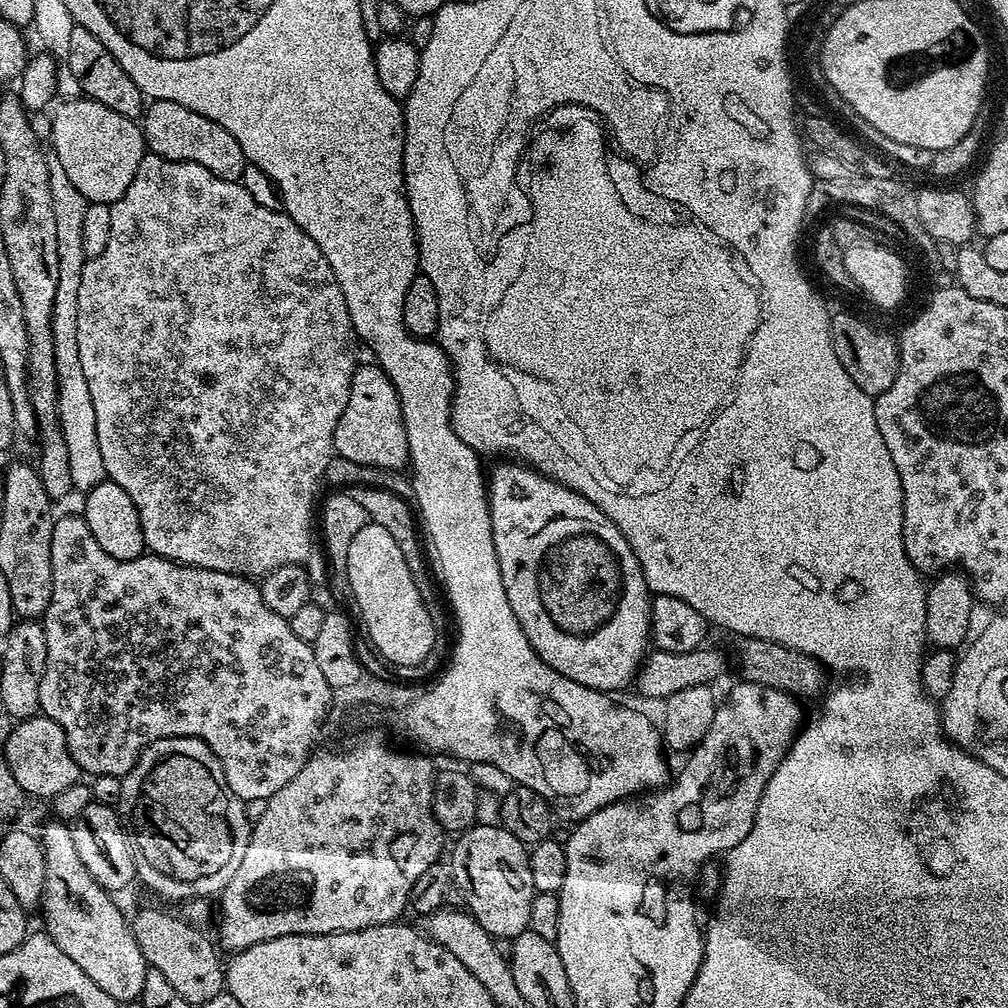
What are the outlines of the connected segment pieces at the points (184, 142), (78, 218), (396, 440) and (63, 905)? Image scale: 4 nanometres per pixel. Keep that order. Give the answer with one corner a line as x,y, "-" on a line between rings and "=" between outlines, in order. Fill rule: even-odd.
151,101
144,110
142,131
144,143
151,155
206,166
210,174
223,180
239,181
244,175
246,161
242,146
234,134
230,134
230,130
222,130
222,126
218,126
218,122
210,122
210,118
194,110
186,110
186,106
178,106
178,102
=
55,162
49,163
50,170
50,198
54,198
54,227
58,230
58,290
54,293
54,308
52,310
52,330
54,336
54,366
58,374
58,418
60,419
60,429
62,430
62,438
66,438
66,451
70,457
70,482
73,489
80,494
87,494
94,486
98,486
103,480
108,479
106,474
106,465
102,462
102,450
98,446
98,422
94,419
94,401
90,398
90,386
86,383
86,374
82,371
82,358
78,358
78,289
82,283
82,270
86,263
86,255
84,256
84,223
88,220
88,208
90,202
82,194
78,194
78,190
74,190
74,182
70,182
70,178
66,178
66,170
62,170
62,166
=
361,363
354,370
350,398
346,398
346,410
342,410
342,418
338,418
338,426
334,426
332,439
333,453
342,458
350,458
350,462
362,462
362,466
378,466
379,468
394,468
404,470
409,467
408,435
402,418
402,406
398,398
398,390
394,382
382,371
379,364
=
55,818
49,821
38,832
46,860
43,931
58,946
58,950
67,954
79,966
82,974
94,982
94,986
106,990
110,998
121,1002
139,1000
149,967
146,958
142,958
142,950
138,950
129,917
120,913
119,906
112,901
115,899
102,886
98,886
90,870
82,866
71,827

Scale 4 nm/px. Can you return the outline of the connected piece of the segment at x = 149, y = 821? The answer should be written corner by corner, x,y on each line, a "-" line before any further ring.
162,738
140,755
123,781
118,812
132,842
139,883
153,888
168,900
179,902
212,898
223,892
246,855
252,830
244,809
245,801
230,790
226,774
222,774
222,762
218,762
214,750
210,750
210,746
198,738

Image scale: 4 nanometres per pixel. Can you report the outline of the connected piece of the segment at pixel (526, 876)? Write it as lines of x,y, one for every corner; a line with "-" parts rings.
475,823
455,837
450,871
454,884
466,894
467,911
495,939
512,939
528,931
530,902
536,897
530,878
529,849
500,824

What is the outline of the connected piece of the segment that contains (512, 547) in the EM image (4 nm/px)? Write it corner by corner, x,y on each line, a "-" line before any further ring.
519,462
500,463
504,464
498,465
493,472
490,472
490,479
487,481
486,487
490,506
490,522
494,534
494,550
498,554
502,586
506,586
506,598
510,598
510,610
514,610
514,618
518,618
530,646
534,646
538,658
542,658
542,662
546,662
546,666
558,670
558,674
562,674
582,686
590,686
599,692
620,694
616,692
622,691
627,684
629,687
635,681
644,657
650,651
652,630
650,622
652,601
648,583
642,574
642,566
638,562
634,550
630,550
630,542
626,542
626,538
622,538
622,530
618,530
618,526
614,526
614,522
610,522
610,518
606,518
606,514
602,514
602,510
598,510
598,506
594,506
594,502
582,498
582,494
578,494
573,488
562,486
557,480
551,480
549,476
544,476
541,472

